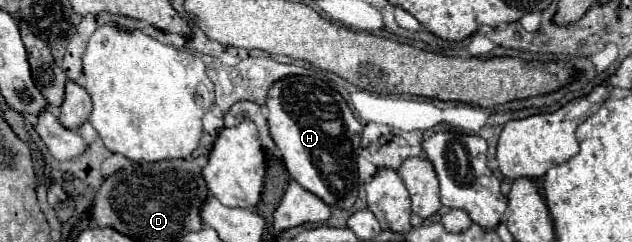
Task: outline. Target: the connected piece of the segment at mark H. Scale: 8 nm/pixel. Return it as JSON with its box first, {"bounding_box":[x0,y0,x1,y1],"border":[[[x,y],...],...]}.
{"bounding_box":[266,76,362,210],"border":[[[286,76],[270,86],[266,106],[270,136],[282,152],[288,174],[328,206],[350,210],[358,196],[356,150],[360,146],[362,124],[346,100],[320,78]]]}

